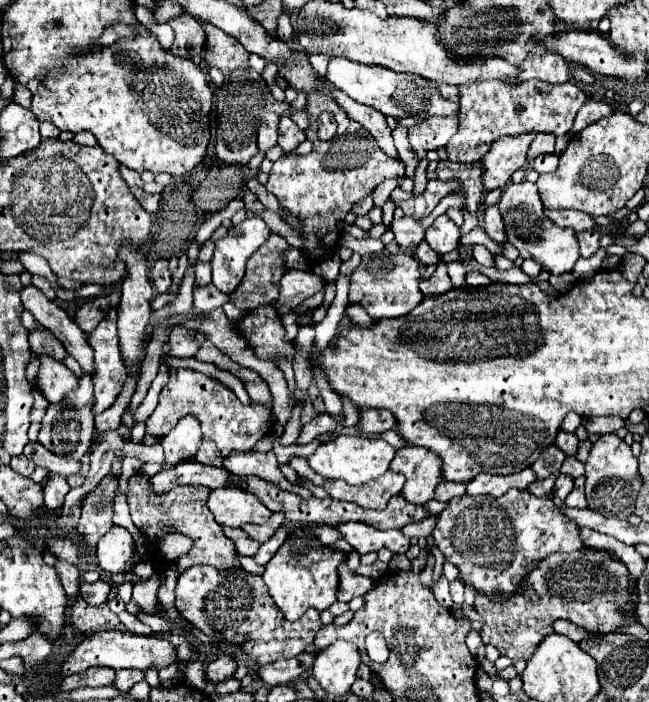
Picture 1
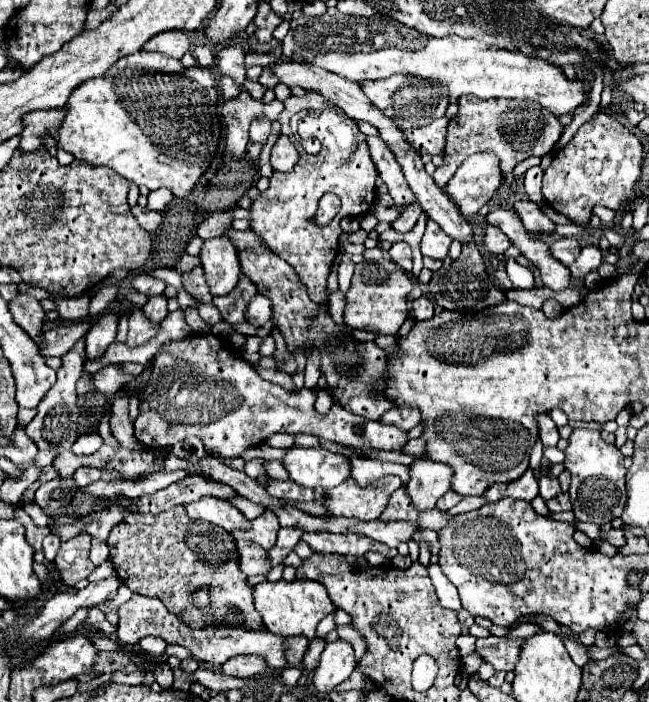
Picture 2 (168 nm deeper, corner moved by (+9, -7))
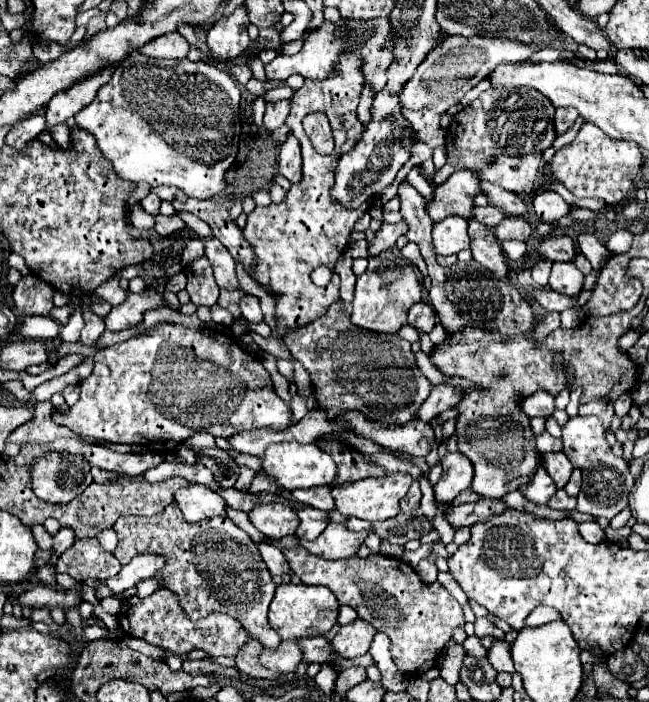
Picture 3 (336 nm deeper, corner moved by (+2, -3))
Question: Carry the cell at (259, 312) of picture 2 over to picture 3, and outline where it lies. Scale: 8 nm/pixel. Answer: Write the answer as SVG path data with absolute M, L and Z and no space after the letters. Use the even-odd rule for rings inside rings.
M244 295L242 301L240 301L240 309L242 309L242 317L250 323L260 323L264 317L262 317L262 311L260 311L260 301L252 295Z

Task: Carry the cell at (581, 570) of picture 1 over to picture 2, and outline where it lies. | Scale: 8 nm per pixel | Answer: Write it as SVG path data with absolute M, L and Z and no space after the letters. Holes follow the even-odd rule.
M481 637L477 639L477 653L491 663L497 671L513 671L517 661L519 661L519 653L521 653L521 645L525 639L509 639L509 637Z

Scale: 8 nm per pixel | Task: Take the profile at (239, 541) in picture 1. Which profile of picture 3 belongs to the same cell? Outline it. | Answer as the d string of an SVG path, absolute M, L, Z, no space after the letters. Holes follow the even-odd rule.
M258 543L258 549L260 549L260 555L262 555L262 559L268 565L272 575L290 573L290 565L288 565L288 561L284 559L284 555L282 555L282 551L278 547L266 545L266 543Z

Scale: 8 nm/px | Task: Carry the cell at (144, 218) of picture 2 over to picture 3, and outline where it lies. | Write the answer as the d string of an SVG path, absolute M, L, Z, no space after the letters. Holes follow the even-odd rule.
M156 215L156 233L162 235L162 237L170 237L178 231L182 231L186 227L186 223L178 217L178 215L172 215L172 217L164 217L164 215Z

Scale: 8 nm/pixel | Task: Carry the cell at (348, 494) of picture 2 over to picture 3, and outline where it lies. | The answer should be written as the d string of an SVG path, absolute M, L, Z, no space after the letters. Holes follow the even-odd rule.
M388 473L380 479L360 479L356 483L344 483L340 487L332 487L332 495L336 499L336 509L346 517L358 517L368 521L386 521L400 513L400 499L408 493L412 485L412 477L404 473Z

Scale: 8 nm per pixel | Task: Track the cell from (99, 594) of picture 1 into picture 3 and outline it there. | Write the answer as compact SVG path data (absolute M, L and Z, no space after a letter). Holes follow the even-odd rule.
M136 555L126 567L122 567L122 571L108 579L106 585L114 591L114 593L122 593L130 587L136 587L140 581L150 579L160 575L160 571L166 565L166 557L164 555Z

